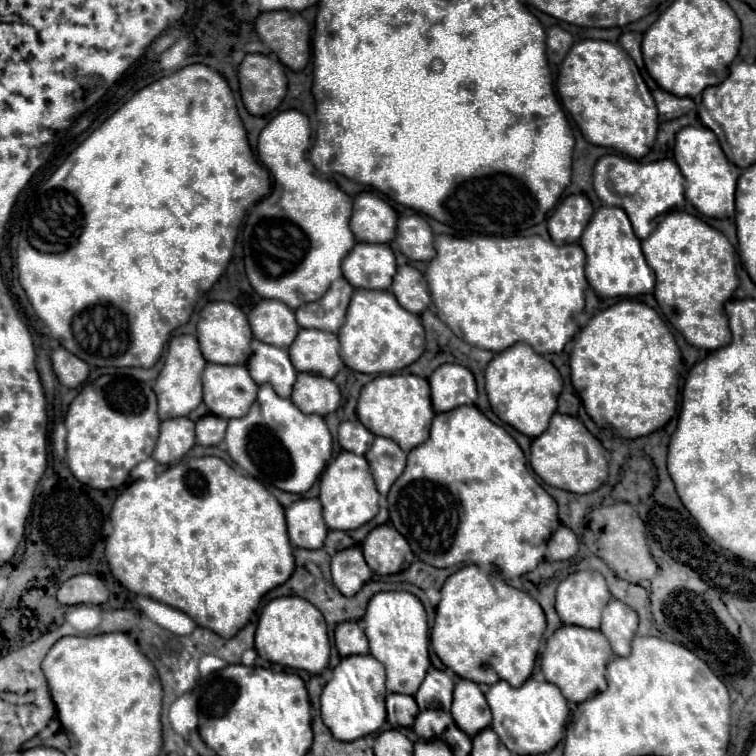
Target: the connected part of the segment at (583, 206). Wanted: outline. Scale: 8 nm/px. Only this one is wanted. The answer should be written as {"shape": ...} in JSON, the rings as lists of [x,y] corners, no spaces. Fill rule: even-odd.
{"shape":[[[584,194],[566,196],[548,218],[548,232],[554,244],[574,244],[580,240],[594,208]]]}

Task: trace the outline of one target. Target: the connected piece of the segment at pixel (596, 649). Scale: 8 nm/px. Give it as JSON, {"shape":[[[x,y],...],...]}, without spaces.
{"shape":[[[560,626],[548,640],[542,652],[542,672],[548,682],[556,684],[566,700],[580,704],[590,696],[602,692],[606,688],[606,664],[612,650],[608,640],[600,630],[588,630],[582,626]]]}

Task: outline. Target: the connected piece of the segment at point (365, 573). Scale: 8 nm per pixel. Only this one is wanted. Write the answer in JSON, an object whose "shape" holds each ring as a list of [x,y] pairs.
{"shape":[[[360,546],[346,548],[332,558],[332,580],[344,596],[354,596],[370,578],[372,572]]]}

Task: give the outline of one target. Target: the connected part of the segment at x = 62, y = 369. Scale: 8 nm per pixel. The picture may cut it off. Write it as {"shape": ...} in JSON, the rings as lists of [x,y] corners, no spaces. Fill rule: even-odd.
{"shape":[[[62,346],[52,352],[52,368],[60,384],[68,388],[78,388],[88,378],[90,372],[90,366],[84,360],[80,360],[72,352],[66,352],[66,348]]]}

